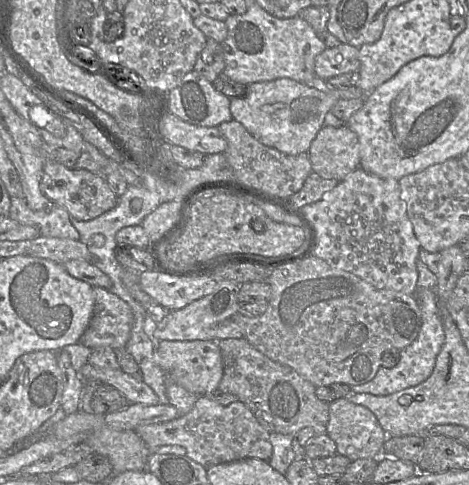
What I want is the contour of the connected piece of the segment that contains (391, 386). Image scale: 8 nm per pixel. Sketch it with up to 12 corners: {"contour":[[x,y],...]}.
{"contour":[[437,290],[414,294],[422,316],[417,338],[398,364],[381,366],[352,393],[390,395],[432,374],[445,333]]}

